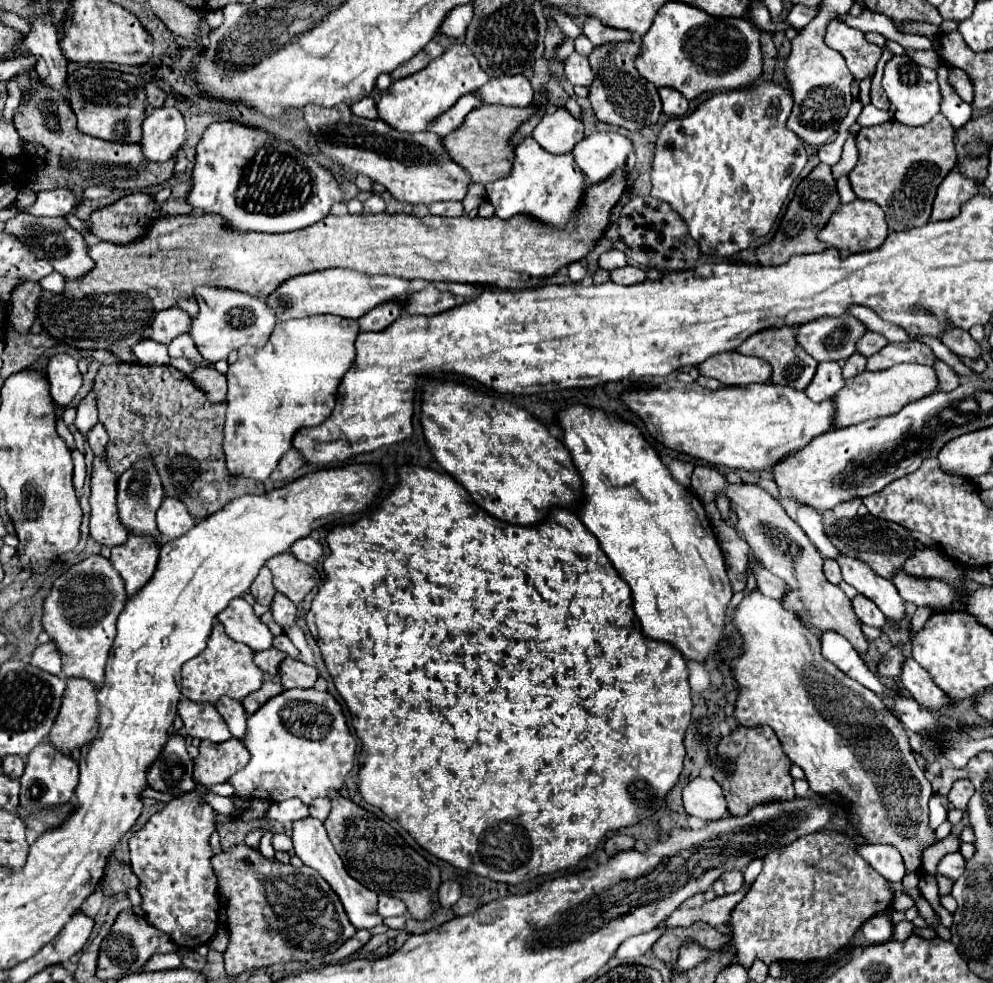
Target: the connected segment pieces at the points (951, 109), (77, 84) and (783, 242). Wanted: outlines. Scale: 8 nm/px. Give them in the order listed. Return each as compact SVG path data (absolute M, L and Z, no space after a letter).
M944 65L938 67L938 83L944 95L942 101L942 115L952 123L954 129L960 129L962 125L968 123L968 119L972 119L972 109L968 103L964 103L952 89L952 85L948 83L948 69Z
M84 65L68 75L68 103L78 117L78 129L90 137L98 137L104 141L116 141L116 143L138 143L142 137L140 125L146 117L148 101L146 101L144 85L130 73L122 73L122 71L114 71L114 69L106 69L106 67Z
M820 163L794 191L794 199L788 203L788 209L774 233L774 237L756 249L756 259L760 265L780 265L786 263L792 255L806 255L806 253L822 253L826 249L824 243L818 241L818 231L828 223L832 213L840 207L840 195L836 189L836 179L832 169Z

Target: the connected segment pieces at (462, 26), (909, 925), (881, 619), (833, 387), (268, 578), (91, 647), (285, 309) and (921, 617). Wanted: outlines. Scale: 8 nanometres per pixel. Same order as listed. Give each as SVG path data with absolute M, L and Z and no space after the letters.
M472 3L468 5L460 5L456 9L452 9L452 13L448 13L448 17L444 19L444 25L440 27L440 31L448 37L454 37L454 39L462 39L470 21L472 21Z
M904 920L898 923L898 925L895 925L894 931L893 931L893 939L896 941L904 941L910 935L913 934L915 926L912 922Z
M856 595L852 599L852 609L856 613L856 617L864 623L864 625L872 625L872 627L882 627L886 623L884 613L880 613L880 609L864 595Z
M828 361L828 363L818 363L818 371L816 371L816 377L812 379L812 383L806 387L806 395L820 403L832 395L836 395L842 387L844 387L846 379L842 377L842 369L840 365L834 361Z
M266 567L260 569L258 577L254 579L254 583L250 587L250 593L254 595L256 603L270 607L272 595L276 595L276 587L272 585L272 573L270 573L270 569L266 569Z
M100 555L88 557L76 565L72 565L64 575L60 575L54 585L50 595L44 601L44 617L42 625L44 631L50 635L50 639L56 643L62 655L62 675L64 677L84 677L94 683L96 689L104 685L104 667L106 659L110 655L112 641L116 637L116 619L122 613L126 605L126 593L124 593L124 583L120 575L112 569L112 563Z
M324 269L318 273L306 273L290 277L280 283L280 287L266 297L268 307L276 313L278 321L288 321L292 317L308 317L308 315L340 315L348 319L360 319L372 307L384 301L406 301L408 281L386 275L364 275L352 269Z
M918 607L916 609L916 613L912 615L912 619L910 619L910 627L914 629L914 631L918 631L918 629L922 629L924 627L924 623L928 621L928 617L932 615L932 609L926 609L926 607Z

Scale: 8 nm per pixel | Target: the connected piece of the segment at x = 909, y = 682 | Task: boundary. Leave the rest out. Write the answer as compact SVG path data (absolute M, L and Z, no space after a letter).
M906 657L902 663L902 675L900 675L902 687L910 691L910 695L928 709L944 709L948 705L946 693L934 685L932 677L914 661L914 657Z

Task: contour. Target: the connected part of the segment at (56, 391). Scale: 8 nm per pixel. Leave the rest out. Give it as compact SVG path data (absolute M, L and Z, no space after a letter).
M66 353L52 355L48 359L46 379L48 379L48 385L50 385L52 399L60 407L66 407L74 399L74 395L78 393L78 389L82 385L82 375L78 371L78 361L74 357L66 355Z

